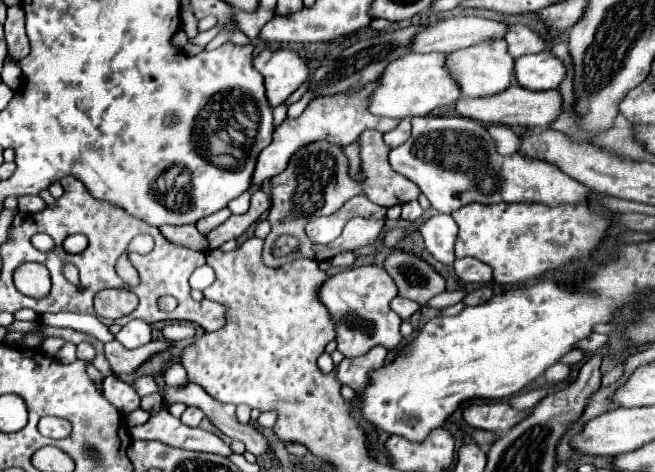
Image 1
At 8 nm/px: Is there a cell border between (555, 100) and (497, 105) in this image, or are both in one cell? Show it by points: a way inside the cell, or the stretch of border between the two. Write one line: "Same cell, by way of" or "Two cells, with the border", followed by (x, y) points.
Same cell, by way of (504, 107)

